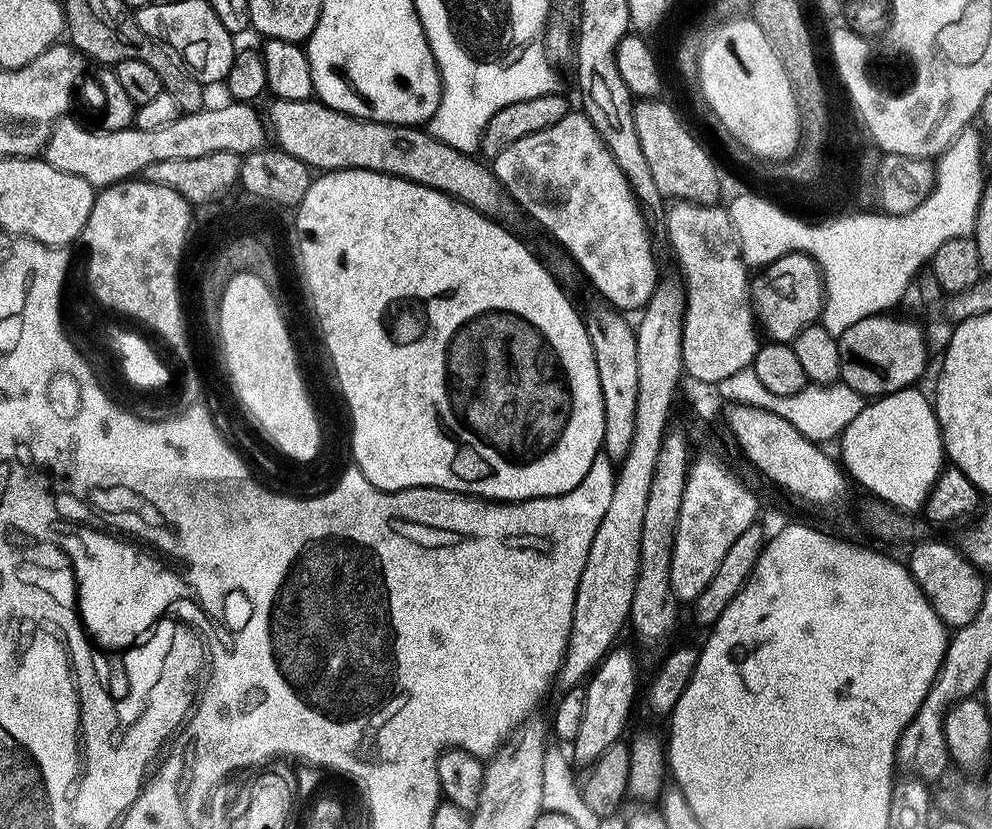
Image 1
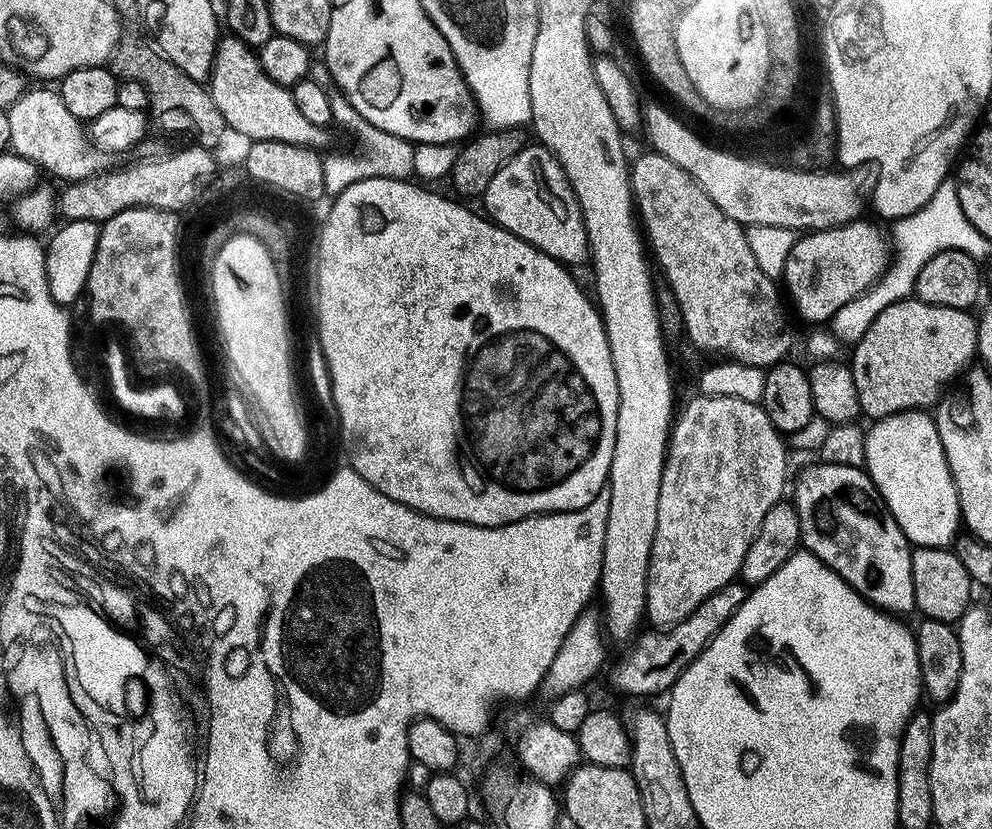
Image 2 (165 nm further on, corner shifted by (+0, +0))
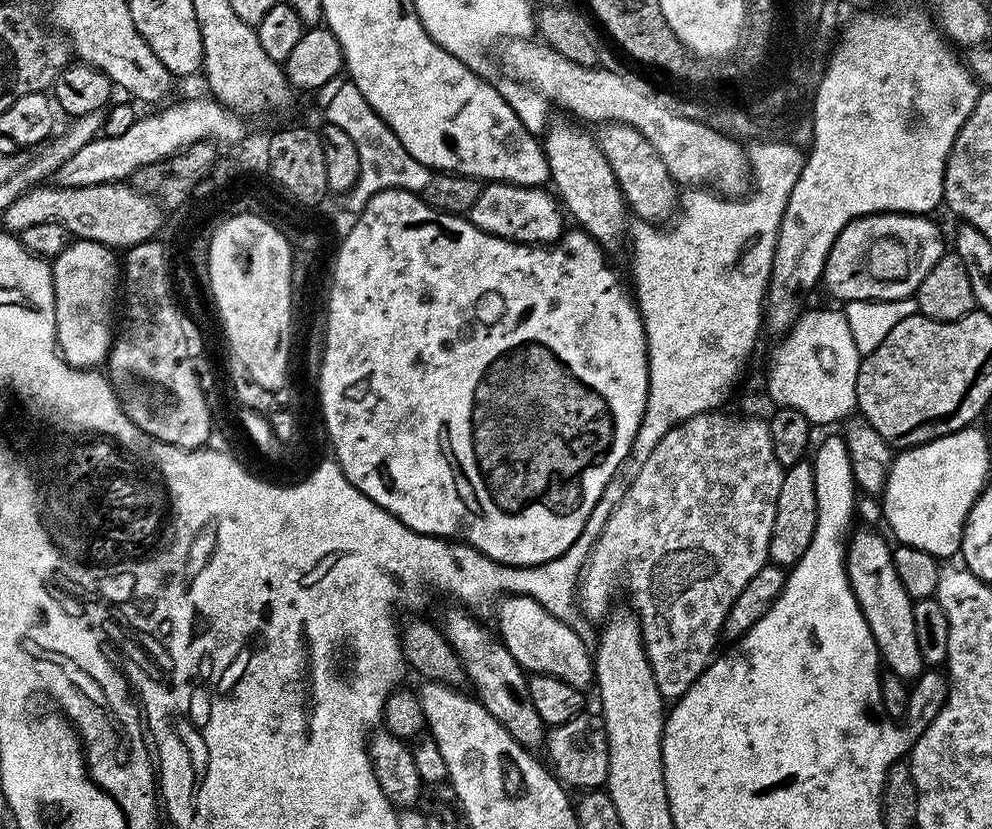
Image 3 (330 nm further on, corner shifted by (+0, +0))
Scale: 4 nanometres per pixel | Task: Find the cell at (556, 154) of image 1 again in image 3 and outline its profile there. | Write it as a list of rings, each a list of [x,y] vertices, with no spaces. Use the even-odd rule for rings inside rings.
[[[485,183],[466,216],[478,230],[503,240],[513,240],[516,244],[551,246],[566,231],[565,213],[557,197],[544,186],[531,188],[521,184]]]

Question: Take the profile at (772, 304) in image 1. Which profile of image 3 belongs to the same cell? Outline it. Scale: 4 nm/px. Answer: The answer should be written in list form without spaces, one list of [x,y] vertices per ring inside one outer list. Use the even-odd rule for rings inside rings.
[[[882,212],[871,216],[859,216],[858,219],[849,222],[848,225],[834,238],[834,246],[830,246],[830,252],[826,258],[822,284],[823,287],[828,287],[829,294],[832,295],[834,299],[840,300],[839,302],[847,302],[850,300],[907,300],[915,297],[918,286],[922,282],[922,278],[930,272],[932,267],[934,267],[945,254],[946,248],[944,248],[944,236],[940,233],[939,226],[927,215],[905,214],[902,212]]]

